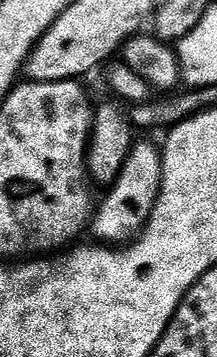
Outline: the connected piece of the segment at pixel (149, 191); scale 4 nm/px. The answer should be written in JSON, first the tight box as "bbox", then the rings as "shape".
{"bbox":[90,143,164,246],"shape":[[[133,143],[130,154],[126,158],[126,162],[122,166],[122,170],[118,174],[116,181],[107,189],[108,192],[104,196],[104,201],[99,201],[98,207],[95,209],[94,215],[90,221],[90,232],[97,236],[97,241],[103,242],[108,246],[124,246],[136,239],[143,232],[144,227],[148,225],[150,214],[154,210],[154,206],[158,202],[158,194],[160,193],[160,179],[164,173],[164,161],[162,152],[159,147],[156,148],[152,144]]]}

